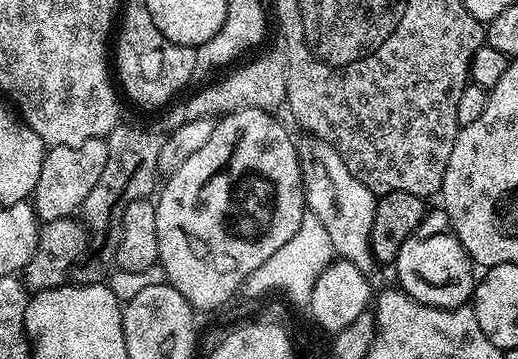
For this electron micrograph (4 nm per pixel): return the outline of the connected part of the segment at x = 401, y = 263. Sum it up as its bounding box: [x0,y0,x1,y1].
[393,207,476,309]

